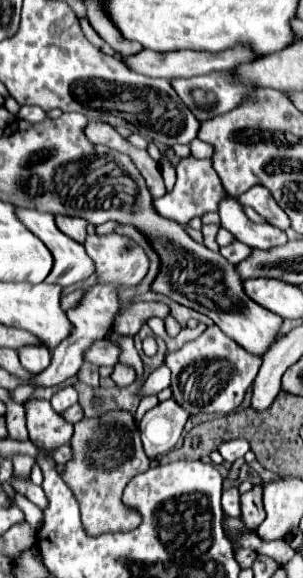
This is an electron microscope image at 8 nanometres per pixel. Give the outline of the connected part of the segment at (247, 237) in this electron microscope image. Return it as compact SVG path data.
M229 194L223 196L223 200L219 202L219 216L221 216L221 226L227 228L235 236L235 240L251 248L267 250L271 246L281 246L287 242L287 236L283 230L275 226L253 224L245 214L243 204L235 196L229 196Z

